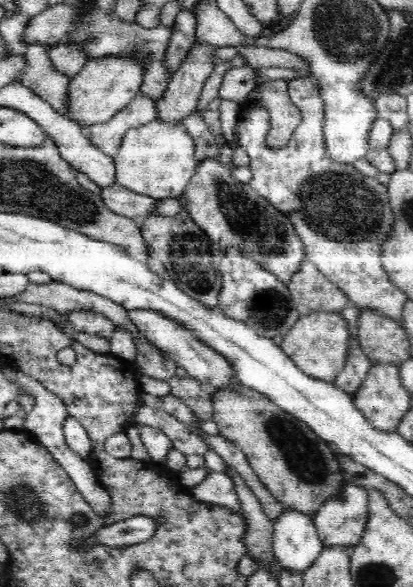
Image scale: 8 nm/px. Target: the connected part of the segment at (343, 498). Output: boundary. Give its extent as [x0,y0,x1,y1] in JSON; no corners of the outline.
[313,482,368,551]

